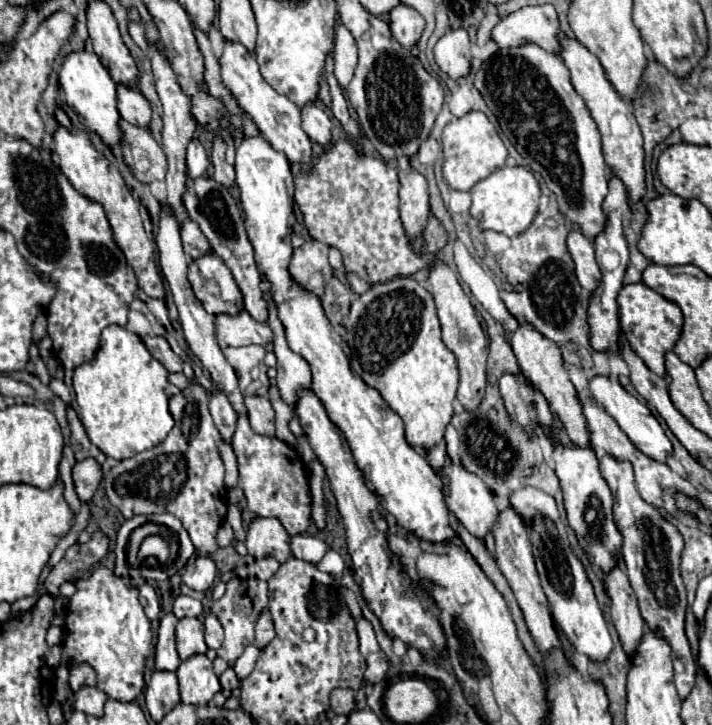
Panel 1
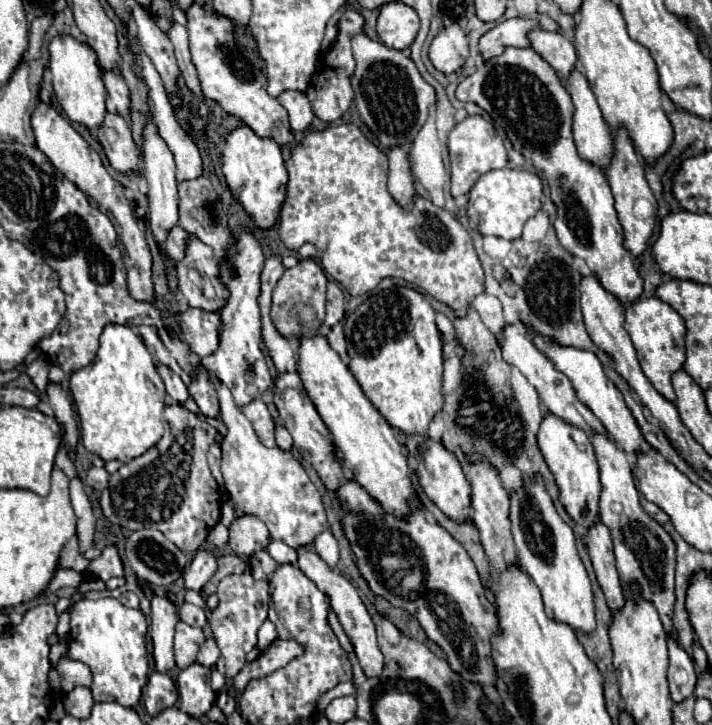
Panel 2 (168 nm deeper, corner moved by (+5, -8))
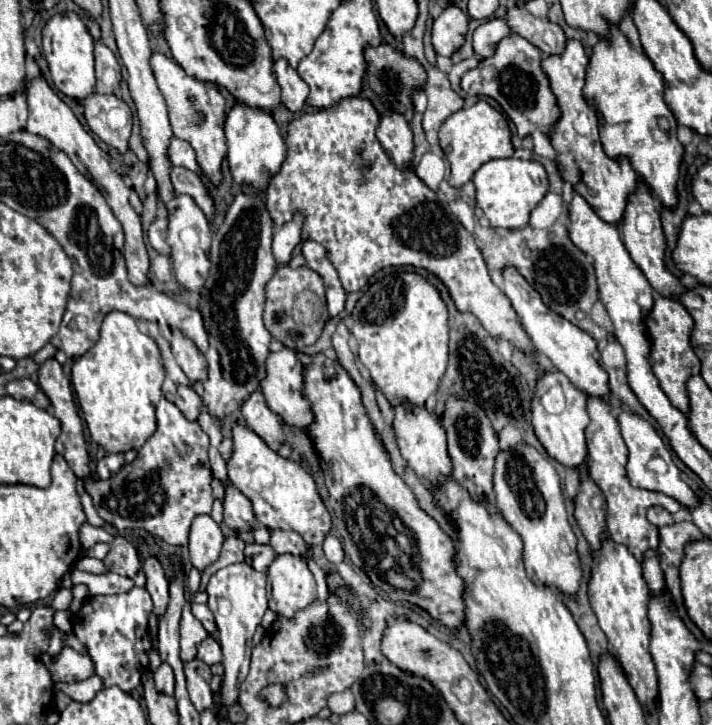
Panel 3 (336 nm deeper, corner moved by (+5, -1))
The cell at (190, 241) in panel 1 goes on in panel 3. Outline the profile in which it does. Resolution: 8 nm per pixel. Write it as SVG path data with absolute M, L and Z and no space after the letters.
M157 217L157 219L151 223L149 231L147 231L147 237L149 237L151 247L153 247L157 253L161 253L161 255L169 255L169 245L167 245L167 241L165 241L165 231L167 231L167 219L163 219L163 217Z

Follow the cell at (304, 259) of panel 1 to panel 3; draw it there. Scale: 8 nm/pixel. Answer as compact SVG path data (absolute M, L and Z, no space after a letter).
M289 265L277 267L275 275L271 277L271 281L267 283L267 289L265 289L265 315L263 315L265 329L271 333L271 337L275 341L281 341L289 349L303 349L307 345L313 345L319 339L323 325L325 325L325 319L317 321L315 325L303 325L303 323L293 321L293 301L305 289L315 291L319 297L325 297L325 287L323 287L323 281L317 273L313 273L309 267L291 269Z

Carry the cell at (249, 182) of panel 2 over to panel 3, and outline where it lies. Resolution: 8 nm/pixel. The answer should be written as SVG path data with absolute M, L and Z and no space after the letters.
M235 103L225 117L225 135L227 135L227 161L235 181L265 189L265 181L277 173L281 161L285 159L285 141L279 133L279 127L269 111L259 107L249 107L245 103Z

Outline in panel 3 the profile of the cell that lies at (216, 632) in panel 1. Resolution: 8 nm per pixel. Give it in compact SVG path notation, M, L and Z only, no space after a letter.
M207 637L207 639L205 639L201 645L199 645L197 659L205 661L207 665L221 663L221 659L223 659L223 653L221 653L221 647L219 647L219 643L217 643L213 637Z

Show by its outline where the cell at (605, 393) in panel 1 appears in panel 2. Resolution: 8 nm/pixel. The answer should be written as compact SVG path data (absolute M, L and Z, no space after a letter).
M533 336L533 342L537 348L541 348L553 362L555 368L561 370L573 384L577 398L603 422L603 426L607 428L607 432L611 434L611 438L627 452L627 454L639 454L641 452L641 442L643 442L643 434L641 428L637 424L637 420L633 418L631 410L627 408L621 392L615 388L615 384L603 374L603 366L597 360L597 356L593 352L585 352L585 350L577 350L577 348L563 348L553 344L551 340L545 340L543 336Z

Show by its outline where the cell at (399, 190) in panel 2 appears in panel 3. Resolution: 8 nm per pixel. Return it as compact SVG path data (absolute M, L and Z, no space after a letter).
M383 113L377 125L377 137L397 167L411 167L413 133L401 113Z

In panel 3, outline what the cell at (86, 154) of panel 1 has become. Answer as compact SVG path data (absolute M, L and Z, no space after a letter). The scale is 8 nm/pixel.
M41 75L29 81L29 87L27 87L27 107L29 107L29 117L27 117L27 127L25 129L29 133L37 133L37 135L45 137L55 147L65 151L67 157L73 161L73 165L83 175L89 175L89 179L99 183L97 187L101 187L105 191L107 203L109 203L113 215L121 221L121 225L125 229L125 261L127 261L129 281L133 285L145 285L147 283L147 271L149 271L149 255L147 255L147 249L145 249L145 243L143 243L141 219L133 211L133 207L129 205L129 187L125 187L125 183L121 181L121 175L111 169L109 155L101 147L97 147L93 137L77 121L75 113L63 103L63 99L47 85L47 81Z

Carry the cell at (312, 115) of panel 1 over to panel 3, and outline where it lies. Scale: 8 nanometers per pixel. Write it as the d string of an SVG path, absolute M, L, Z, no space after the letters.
M277 59L273 69L277 73L277 83L281 87L281 103L289 111L299 111L309 95L309 85L297 75L297 71L289 65L287 59Z

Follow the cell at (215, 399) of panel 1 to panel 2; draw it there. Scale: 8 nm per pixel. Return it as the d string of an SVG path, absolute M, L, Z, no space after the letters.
M197 368L197 378L189 386L189 394L197 402L199 410L209 418L219 418L219 400L205 368Z

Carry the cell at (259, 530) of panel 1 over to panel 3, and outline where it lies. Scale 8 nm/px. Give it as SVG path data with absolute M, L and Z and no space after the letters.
M227 479L225 481L225 497L223 497L223 509L225 509L225 523L233 531L251 531L255 523L251 501Z

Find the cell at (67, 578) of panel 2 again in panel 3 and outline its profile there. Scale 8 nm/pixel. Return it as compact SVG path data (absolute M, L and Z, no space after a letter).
M75 569L73 571L73 583L85 583L89 587L91 595L113 595L113 593L127 593L133 587L133 581L129 577L121 577L117 573L103 573L103 575L91 575L85 571Z

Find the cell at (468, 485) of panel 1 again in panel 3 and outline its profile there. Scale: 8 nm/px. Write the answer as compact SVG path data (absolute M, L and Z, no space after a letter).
M411 403L393 407L393 413L395 413L393 429L395 429L397 445L399 445L403 459L407 459L409 467L419 477L425 477L431 485L433 485L433 477L437 477L437 473L451 473L449 453L445 449L445 431L441 429L439 417L435 413L429 413L425 407L417 407Z

